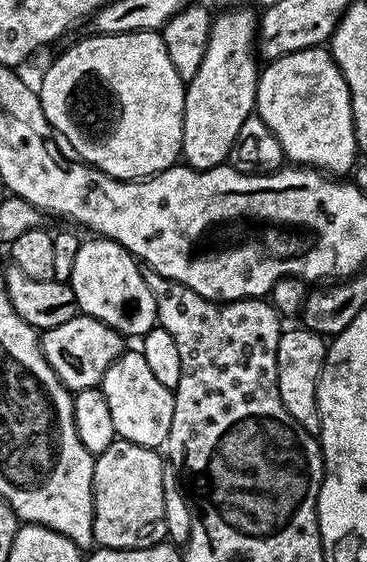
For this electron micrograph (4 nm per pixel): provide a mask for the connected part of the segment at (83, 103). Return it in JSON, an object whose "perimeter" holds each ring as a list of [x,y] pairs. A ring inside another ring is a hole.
{"perimeter":[[[160,31],[155,32],[110,32],[108,34],[92,34],[86,40],[73,44],[49,69],[39,84],[39,95],[43,114],[47,114],[47,122],[51,122],[53,131],[72,151],[76,159],[83,160],[92,168],[98,168],[116,180],[144,180],[146,176],[174,167],[181,156],[181,139],[183,138],[183,114],[185,113],[186,81],[175,74],[175,66],[171,66],[171,58],[167,54],[167,46],[163,42]]]}

